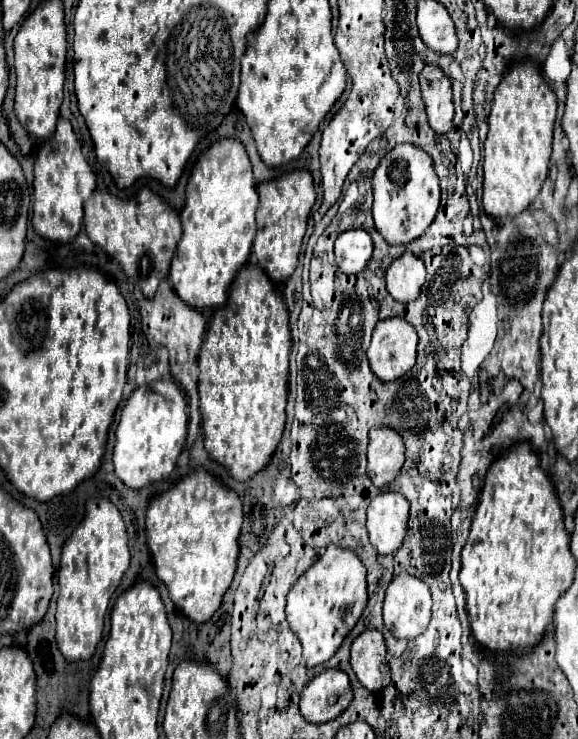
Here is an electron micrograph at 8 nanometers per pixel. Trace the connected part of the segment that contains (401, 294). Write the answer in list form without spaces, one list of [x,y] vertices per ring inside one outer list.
[[[406,252],[392,262],[386,274],[386,282],[388,292],[396,302],[410,304],[418,298],[426,282],[426,268],[418,256]]]

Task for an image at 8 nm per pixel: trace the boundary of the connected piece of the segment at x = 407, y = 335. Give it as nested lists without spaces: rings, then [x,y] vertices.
[[[404,318],[380,320],[368,348],[372,372],[382,382],[394,382],[416,364],[416,330]]]

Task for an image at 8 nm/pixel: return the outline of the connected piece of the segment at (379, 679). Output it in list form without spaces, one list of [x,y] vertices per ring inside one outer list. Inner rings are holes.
[[[366,630],[352,642],[350,664],[366,690],[380,692],[390,684],[386,644],[380,632]]]

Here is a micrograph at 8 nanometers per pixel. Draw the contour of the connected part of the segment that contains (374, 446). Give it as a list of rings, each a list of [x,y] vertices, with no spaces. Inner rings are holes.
[[[378,426],[370,430],[368,444],[368,478],[382,488],[396,480],[404,464],[404,442],[398,432]]]

